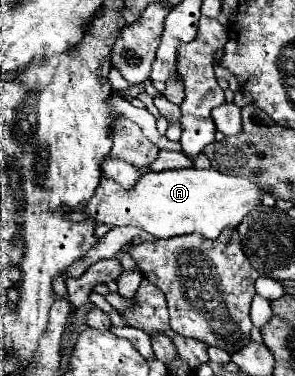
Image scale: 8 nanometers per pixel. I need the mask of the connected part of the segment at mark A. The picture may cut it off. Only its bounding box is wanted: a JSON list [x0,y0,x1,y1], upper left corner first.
[68,169,262,239]

